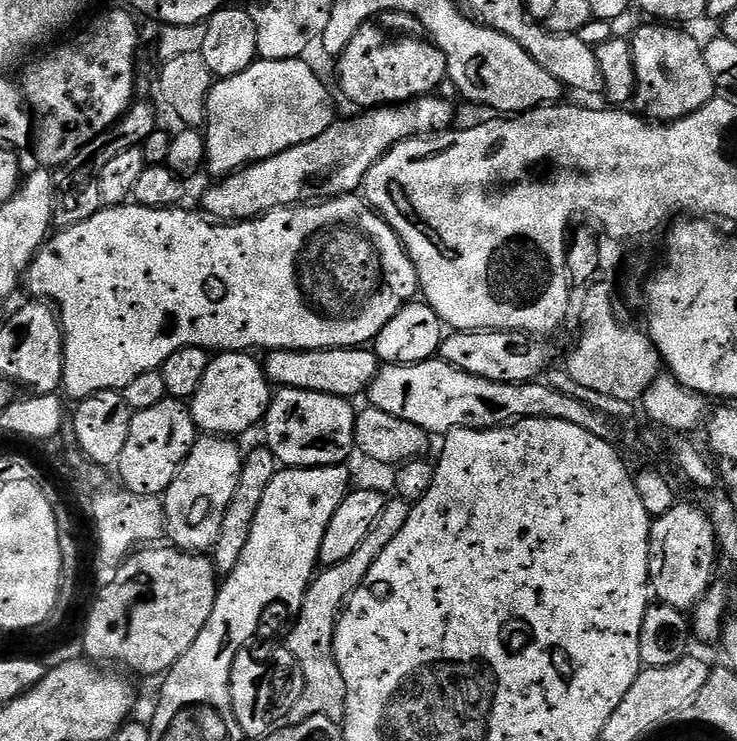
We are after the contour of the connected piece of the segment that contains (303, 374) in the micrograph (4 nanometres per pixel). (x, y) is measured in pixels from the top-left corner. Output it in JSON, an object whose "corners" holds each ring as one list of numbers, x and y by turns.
{"corners":[[364,346,327,348,313,352,269,352,266,356,266,371,268,379,273,385,345,398,356,398,359,392,360,395,367,393,372,379,376,377,376,373,380,371,381,367,375,351]]}

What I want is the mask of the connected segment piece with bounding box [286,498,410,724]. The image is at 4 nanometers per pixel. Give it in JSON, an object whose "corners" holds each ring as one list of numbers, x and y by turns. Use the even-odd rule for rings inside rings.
{"corners":[[392,498,387,501,378,514,378,522,362,538,362,546,346,558,346,562,338,562,338,566,324,568,313,579,308,586,308,592,304,595,304,601,300,611,295,613,296,625,292,628,292,633,286,639,286,646,294,654,298,666,304,675,304,689,302,698,294,702,294,710,290,710,288,724,301,724,306,722,306,718,315,716,325,716,337,722,343,721,346,714,346,682,342,682,342,670,338,670,338,662,334,658,334,634,336,633,336,621,340,618,348,599,362,586,366,574,370,574,370,566,394,542,394,537,398,535,398,530,406,526,406,518,410,511,409,501,399,498]]}

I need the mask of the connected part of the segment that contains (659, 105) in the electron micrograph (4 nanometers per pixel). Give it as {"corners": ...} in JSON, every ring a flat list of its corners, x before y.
{"corners":[[648,22,648,25,637,27,630,39,632,45,632,61,636,67,636,86,642,93,644,92,644,109,642,109,643,115,652,122,673,122,675,120,681,120,684,116,688,116,692,112,697,112,702,106,706,106,717,95,718,89,714,78,710,74,710,70,706,67,706,58,704,57,704,50,701,41,696,41,694,37,680,26,669,26,664,22]]}

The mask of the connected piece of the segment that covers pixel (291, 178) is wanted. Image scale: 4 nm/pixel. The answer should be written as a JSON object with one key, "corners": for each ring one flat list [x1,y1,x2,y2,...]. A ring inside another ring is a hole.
{"corners":[[429,94,399,106,373,108,356,114,360,116,353,120,337,119,325,132,318,134,318,138,259,160,227,178,217,179,216,185,204,192,203,211,216,222,239,222,255,220,276,208,355,193,363,185,370,166,381,160,395,144,449,131,453,127,452,108,453,101,445,100,440,94]]}

